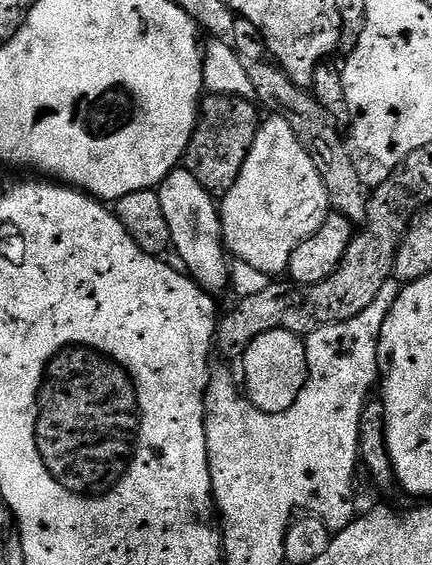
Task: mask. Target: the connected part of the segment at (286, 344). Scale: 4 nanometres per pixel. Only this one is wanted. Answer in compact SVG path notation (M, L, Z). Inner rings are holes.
M287 331L264 333L256 337L252 345L248 345L248 349L240 356L240 363L243 379L241 382L251 407L263 411L265 415L271 415L284 413L284 409L292 409L292 405L296 405L296 397L300 397L308 377L306 345L299 336Z

